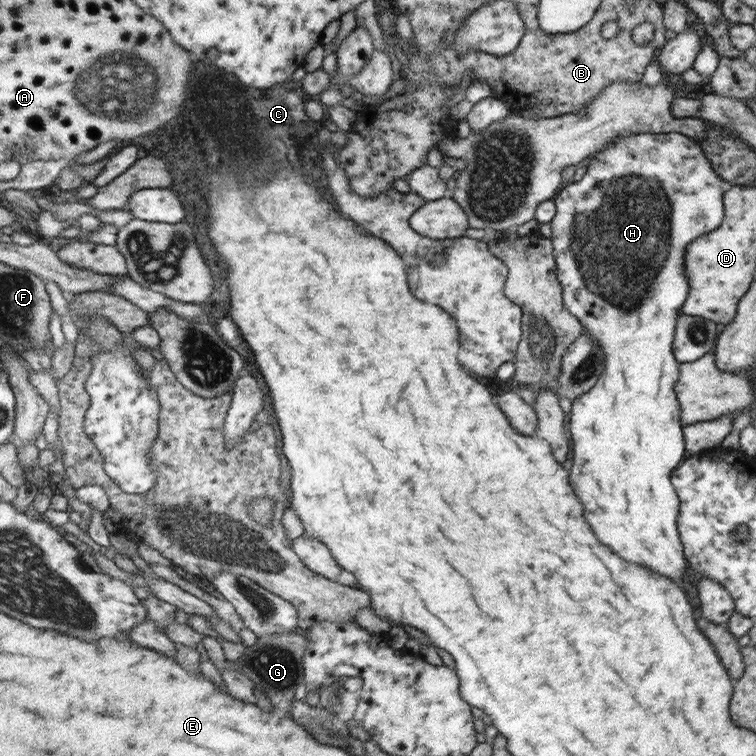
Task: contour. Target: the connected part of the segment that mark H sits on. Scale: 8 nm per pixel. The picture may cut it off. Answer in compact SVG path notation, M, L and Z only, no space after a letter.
M641 133L618 137L614 143L591 156L586 171L575 183L564 185L552 198L555 215L550 221L551 243L554 244L555 262L558 263L558 282L562 287L562 302L567 310L582 323L596 347L603 353L603 372L595 384L576 399L571 401L571 482L575 482L575 490L579 490L579 498L583 498L583 506L587 506L587 518L591 518L591 526L599 530L599 538L615 550L615 554L623 554L627 562L635 562L639 566L651 566L651 570L659 570L659 574L667 578L681 578L685 572L685 557L679 542L675 519L677 518L678 498L675 494L669 475L671 470L681 462L685 449L681 438L679 424L680 406L676 398L675 384L680 376L679 363L673 356L671 344L679 308L687 296L687 278L683 268L685 246L697 236L707 235L721 225L723 219L722 194L731 185L716 173L710 159L699 142L679 133Z

